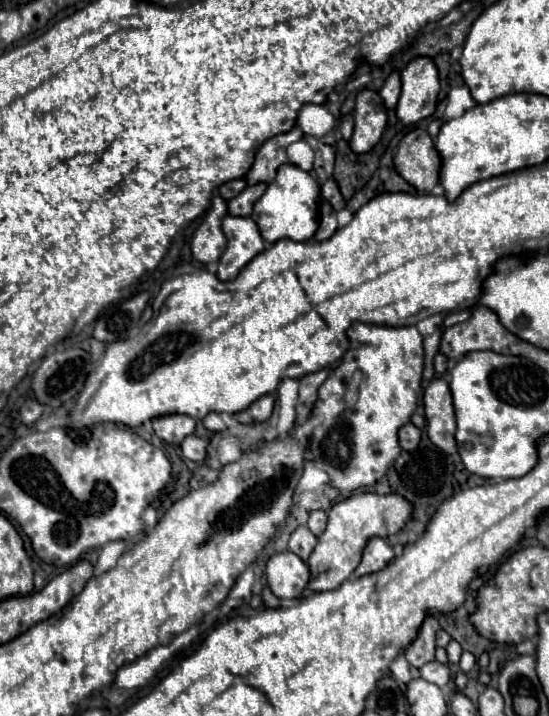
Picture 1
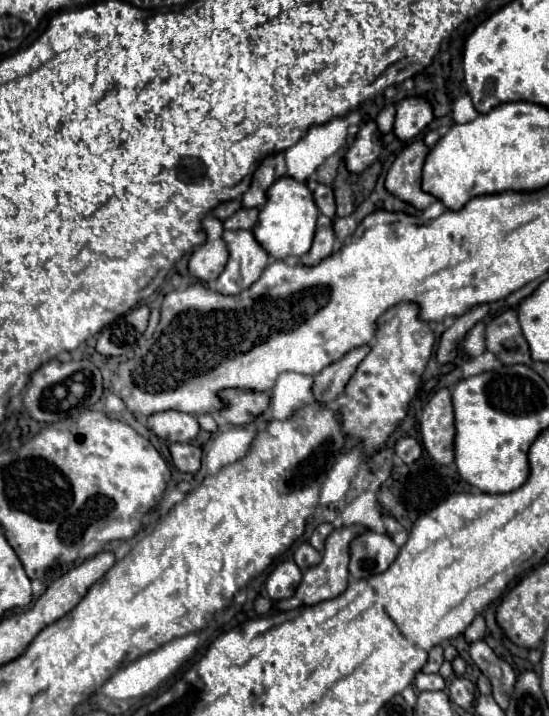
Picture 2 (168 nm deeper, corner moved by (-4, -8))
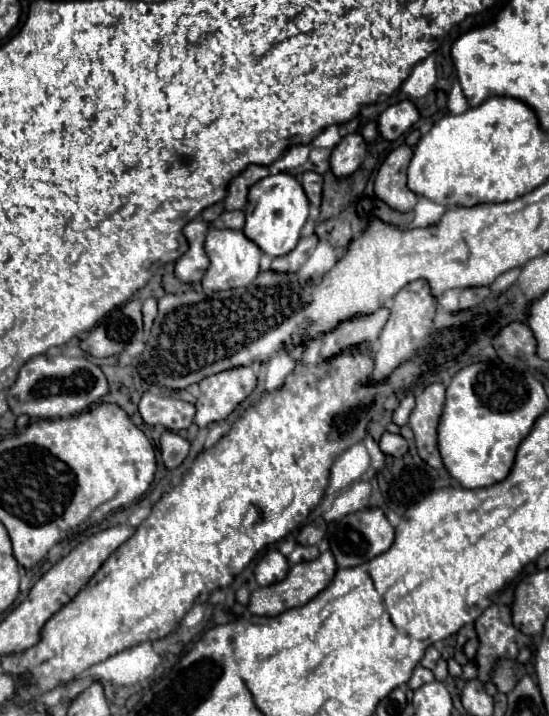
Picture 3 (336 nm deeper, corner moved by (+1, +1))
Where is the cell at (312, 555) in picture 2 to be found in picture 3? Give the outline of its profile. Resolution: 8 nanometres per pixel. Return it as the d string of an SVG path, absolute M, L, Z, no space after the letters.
M296 544L294 552L288 556L290 564L298 564L298 562L308 562L308 560L314 560L318 556L318 548L316 546L302 546L302 544Z

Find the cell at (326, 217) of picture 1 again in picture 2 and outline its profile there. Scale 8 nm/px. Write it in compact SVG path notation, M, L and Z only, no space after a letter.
M319 227L315 231L315 239L313 245L309 249L309 253L305 253L299 263L301 265L317 265L321 263L325 257L329 257L333 253L333 243L335 243L335 233L331 227Z

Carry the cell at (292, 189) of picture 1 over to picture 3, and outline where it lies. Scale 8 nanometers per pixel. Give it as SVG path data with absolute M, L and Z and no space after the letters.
M280 172L274 176L270 174L262 178L258 184L254 184L254 188L250 188L246 208L254 208L254 212L246 214L244 234L250 240L254 240L262 252L270 256L284 256L300 240L300 230L308 218L308 206L310 204L306 200L306 194L302 192L300 182L292 174L288 172Z

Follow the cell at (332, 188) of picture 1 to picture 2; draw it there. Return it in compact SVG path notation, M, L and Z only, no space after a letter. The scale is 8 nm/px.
M317 185L313 197L315 197L315 203L317 203L319 211L321 211L323 215L327 215L327 217L333 219L333 217L335 217L335 199L333 199L333 189L331 189L329 185Z

